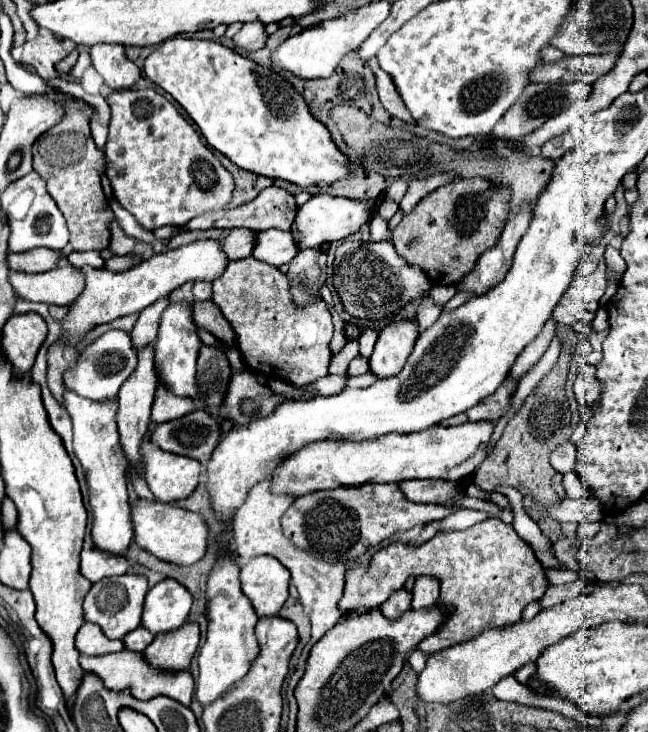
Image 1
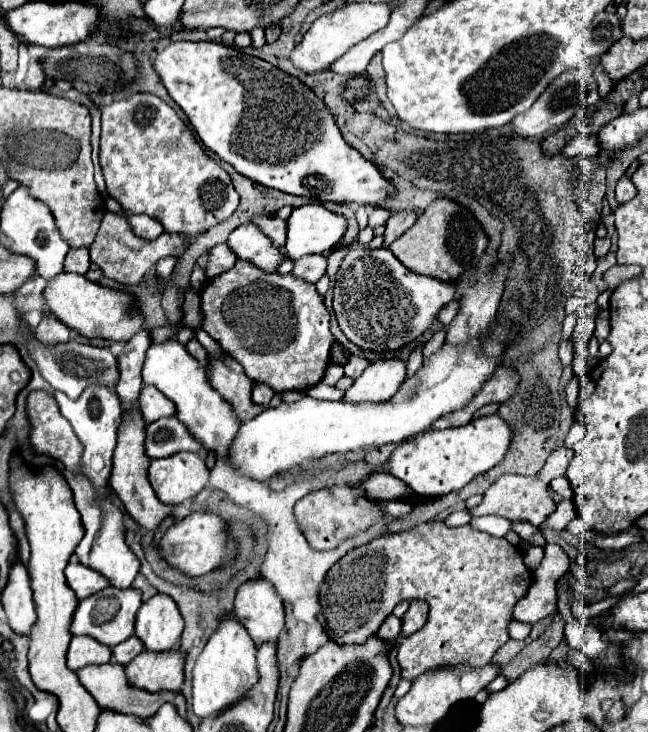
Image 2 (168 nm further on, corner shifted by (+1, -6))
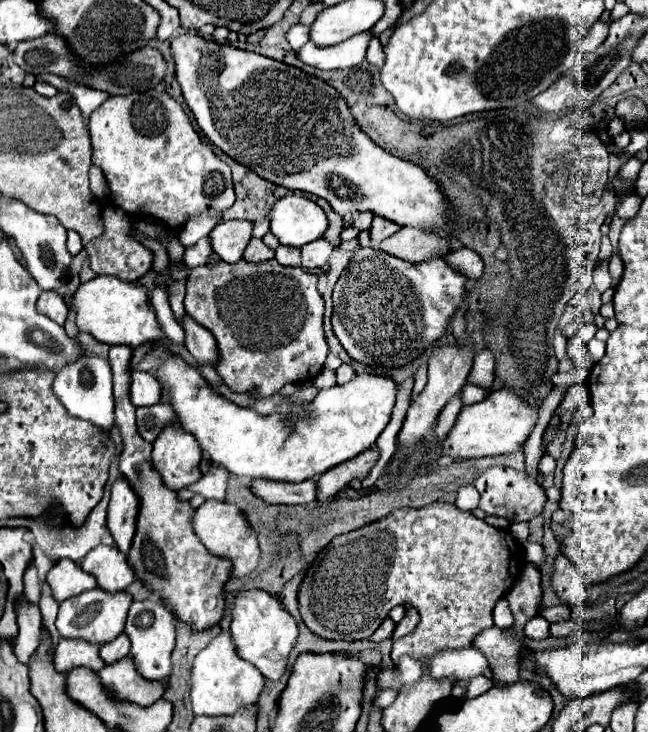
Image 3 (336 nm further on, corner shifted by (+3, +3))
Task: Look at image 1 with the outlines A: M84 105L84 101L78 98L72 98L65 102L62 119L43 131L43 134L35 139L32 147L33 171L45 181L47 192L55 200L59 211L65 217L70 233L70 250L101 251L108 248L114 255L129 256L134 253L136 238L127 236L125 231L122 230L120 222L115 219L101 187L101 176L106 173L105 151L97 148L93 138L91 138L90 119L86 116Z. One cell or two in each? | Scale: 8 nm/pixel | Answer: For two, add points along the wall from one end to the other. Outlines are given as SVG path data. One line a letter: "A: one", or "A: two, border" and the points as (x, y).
A: two, border (114, 219), (107, 225), (110, 234), (107, 247)

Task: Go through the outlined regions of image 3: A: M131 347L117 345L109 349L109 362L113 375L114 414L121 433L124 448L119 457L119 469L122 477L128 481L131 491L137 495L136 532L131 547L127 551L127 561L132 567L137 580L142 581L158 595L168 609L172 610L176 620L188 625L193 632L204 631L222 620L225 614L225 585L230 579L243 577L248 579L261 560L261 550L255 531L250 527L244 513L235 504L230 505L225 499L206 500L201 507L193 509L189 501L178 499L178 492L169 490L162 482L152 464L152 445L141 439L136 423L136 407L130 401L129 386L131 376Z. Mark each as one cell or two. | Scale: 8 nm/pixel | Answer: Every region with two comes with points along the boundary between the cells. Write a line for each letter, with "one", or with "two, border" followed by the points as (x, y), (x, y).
A: two, border (195, 510), (191, 517), (195, 535), (211, 552), (225, 556), (231, 562), (233, 576)

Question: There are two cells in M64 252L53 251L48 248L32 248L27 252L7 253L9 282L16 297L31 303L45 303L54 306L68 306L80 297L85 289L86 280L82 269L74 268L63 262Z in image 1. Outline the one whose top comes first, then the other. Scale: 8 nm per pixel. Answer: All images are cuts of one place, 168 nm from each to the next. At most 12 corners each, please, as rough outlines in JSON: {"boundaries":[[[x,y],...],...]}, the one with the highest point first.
{"boundaries":[[[48,248],[7,253],[10,272],[37,274],[56,268],[64,252]],[[66,262],[37,274],[10,272],[23,300],[68,307],[86,285]]]}

